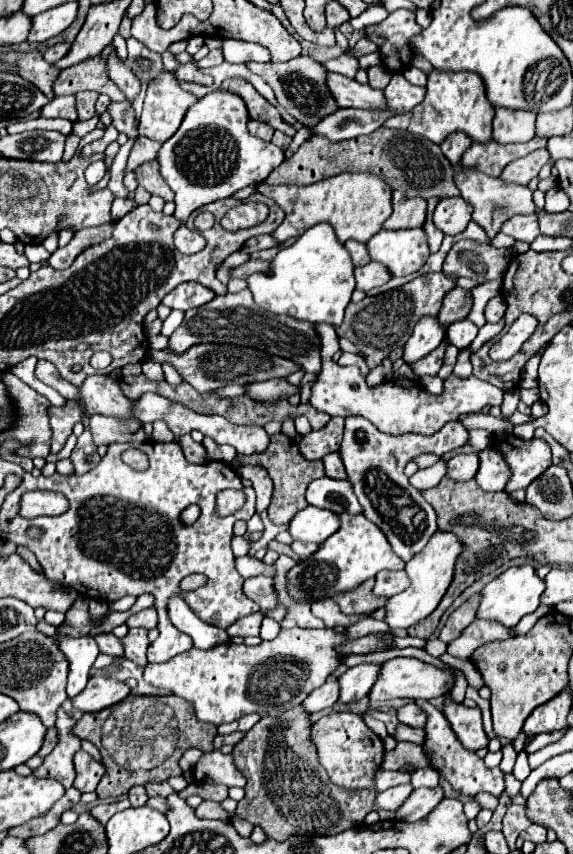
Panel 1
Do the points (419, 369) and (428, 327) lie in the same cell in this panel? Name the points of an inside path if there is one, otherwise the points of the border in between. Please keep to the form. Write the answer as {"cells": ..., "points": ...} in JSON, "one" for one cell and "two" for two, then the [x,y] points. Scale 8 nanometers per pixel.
{"cells":"two","points":[[411,364],[414,364],[416,361],[419,361],[422,357],[427,357],[428,353],[433,353],[434,349],[437,349],[445,341]]}

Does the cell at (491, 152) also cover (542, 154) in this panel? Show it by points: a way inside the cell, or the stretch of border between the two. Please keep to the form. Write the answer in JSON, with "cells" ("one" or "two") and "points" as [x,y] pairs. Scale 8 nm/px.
{"cells":"two","points":[[499,177],[502,174],[504,167],[506,167],[508,163],[511,163],[516,159],[528,156],[530,153],[536,152],[538,149],[547,148]]}

